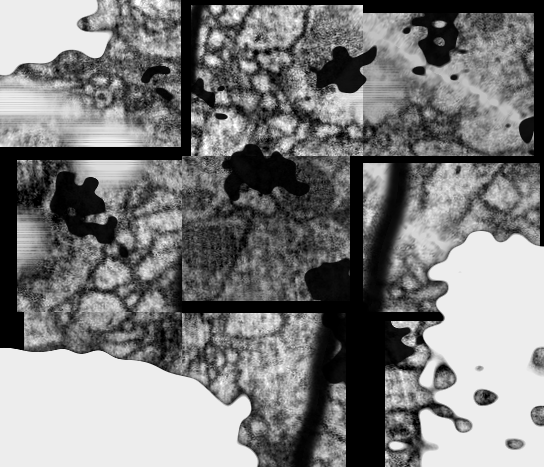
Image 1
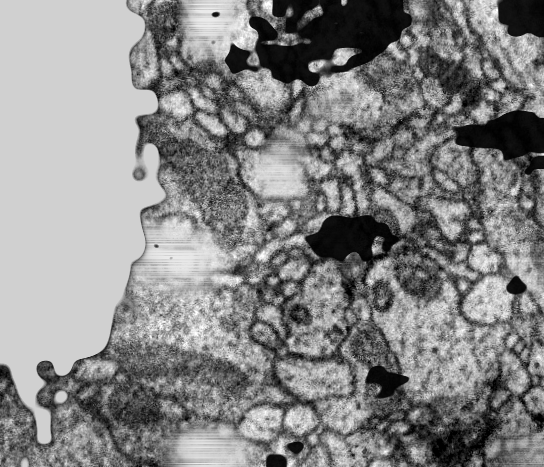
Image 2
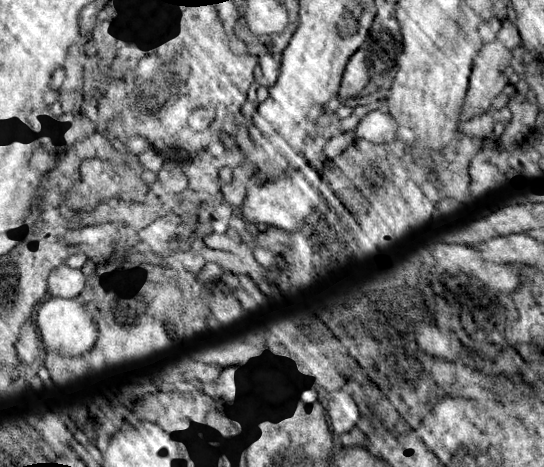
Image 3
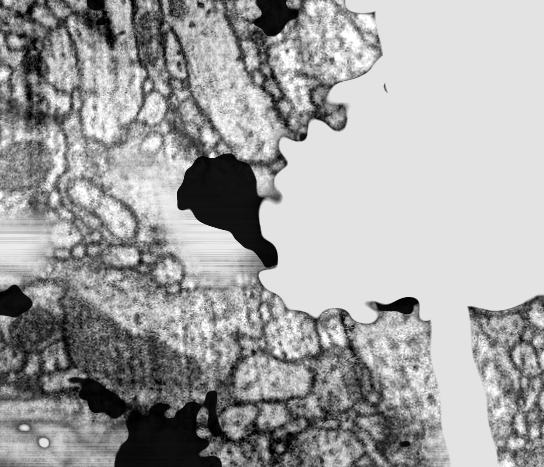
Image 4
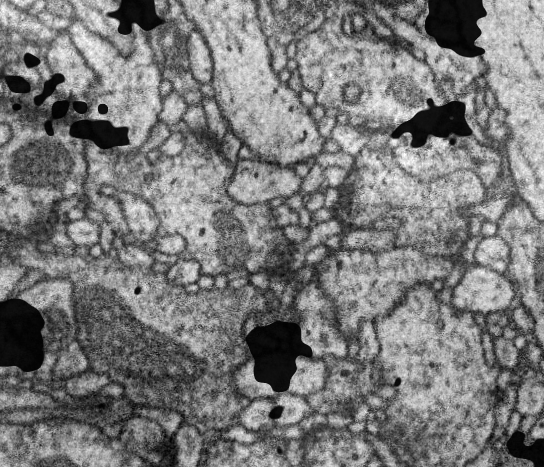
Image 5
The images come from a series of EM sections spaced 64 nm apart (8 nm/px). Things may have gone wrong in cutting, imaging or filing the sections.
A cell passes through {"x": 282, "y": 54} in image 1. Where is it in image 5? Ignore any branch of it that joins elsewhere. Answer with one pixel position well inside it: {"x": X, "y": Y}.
{"x": 284, "y": 217}

